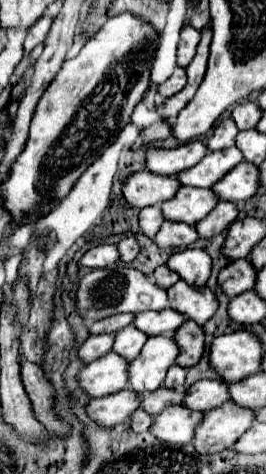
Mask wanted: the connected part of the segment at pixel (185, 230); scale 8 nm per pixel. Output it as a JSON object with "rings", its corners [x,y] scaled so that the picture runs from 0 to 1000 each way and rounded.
{"rings":[[[613,466],[590,496],[575,500],[575,513],[598,525],[688,525],[711,521],[726,508],[741,508],[741,487],[733,479],[703,475],[703,470],[658,470],[658,466]]]}

